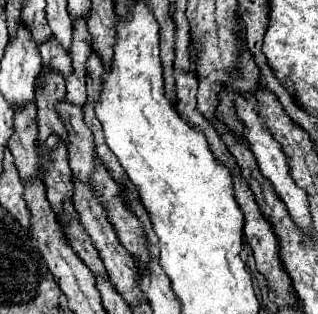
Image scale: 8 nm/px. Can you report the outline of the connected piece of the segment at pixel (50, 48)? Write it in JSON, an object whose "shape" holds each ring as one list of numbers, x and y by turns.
{"shape":[[50,36,46,42,38,44,38,50,42,54,44,68,56,68,64,76,68,76,72,72,70,54,68,54,68,50,54,36]]}

